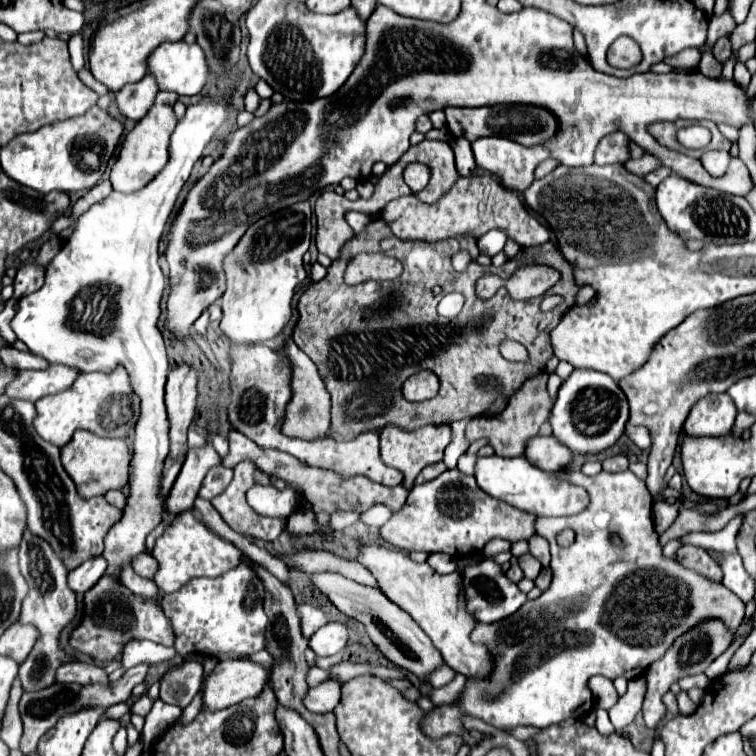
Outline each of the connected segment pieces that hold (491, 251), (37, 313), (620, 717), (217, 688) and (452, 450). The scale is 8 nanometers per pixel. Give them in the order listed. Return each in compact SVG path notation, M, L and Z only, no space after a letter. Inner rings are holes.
M495 228L495 230L489 230L485 236L479 238L479 250L485 252L485 254L489 254L489 256L495 256L497 252L503 250L505 242L507 242L505 232L501 232L501 230Z
M227 86L217 96L201 98L197 104L187 106L183 120L177 124L171 144L169 144L169 162L165 168L139 192L135 194L121 194L111 192L105 200L93 204L77 222L77 228L67 238L67 244L61 246L59 254L51 260L45 272L45 284L41 290L23 296L19 300L19 310L11 320L11 328L21 342L29 348L31 354L47 360L49 364L63 364L77 368L81 372L113 372L119 364L127 370L131 378L131 386L141 398L141 416L135 428L135 442L133 442L133 462L131 462L131 496L129 506L123 510L123 518L109 530L105 538L105 552L103 556L109 562L107 574L117 576L117 568L123 562L129 562L135 554L145 552L145 538L147 534L161 522L161 500L157 500L157 492L161 488L161 466L169 454L169 438L167 438L167 412L163 402L163 388L169 374L167 354L163 336L157 328L159 320L159 302L165 290L165 276L159 266L159 240L165 230L165 224L175 208L175 200L189 178L195 162L203 156L205 146L213 140L215 132L223 126L231 112L231 98L233 88Z
M643 676L629 682L629 690L609 710L609 716L611 716L611 722L613 722L615 730L623 730L627 724L633 722L635 714L641 710L641 702L643 702L643 696L645 696L645 688L647 688L647 682L645 682Z
M247 658L221 660L205 682L203 704L209 710L221 710L245 698L255 698L269 684L269 672L271 668Z
M465 418L461 420L461 422L451 422L453 436L451 436L449 446L445 448L445 458L443 458L443 462L445 462L447 468L455 468L459 456L461 456L461 454L469 448L469 444L471 444L471 442L467 440L467 436L465 436L465 429L469 421L470 418Z

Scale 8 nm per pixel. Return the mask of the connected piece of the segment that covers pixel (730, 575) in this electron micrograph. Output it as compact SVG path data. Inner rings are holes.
M715 552L715 560L719 562L719 566L723 570L725 588L735 592L747 604L753 598L753 594L755 594L753 592L753 578L747 574L739 552L723 554L723 556L719 556L719 552Z

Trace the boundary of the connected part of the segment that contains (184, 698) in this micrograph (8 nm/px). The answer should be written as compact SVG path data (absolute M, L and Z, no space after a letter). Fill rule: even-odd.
M195 660L185 662L183 666L165 674L161 682L161 700L167 704L175 704L179 708L187 708L193 696L199 692L203 680L203 666Z

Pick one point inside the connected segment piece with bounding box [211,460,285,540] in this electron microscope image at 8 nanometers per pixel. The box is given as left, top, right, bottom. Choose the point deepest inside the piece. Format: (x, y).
(231, 504)

